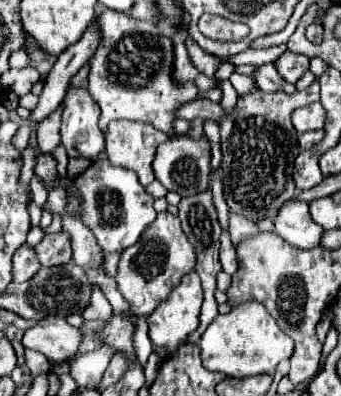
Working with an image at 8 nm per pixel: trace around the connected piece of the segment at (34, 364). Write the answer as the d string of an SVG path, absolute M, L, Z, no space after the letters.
M25 350L25 358L27 358L27 366L29 366L33 378L43 372L51 372L51 364L45 360L43 354L37 354L33 350Z

